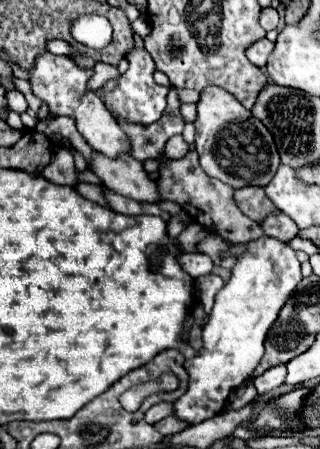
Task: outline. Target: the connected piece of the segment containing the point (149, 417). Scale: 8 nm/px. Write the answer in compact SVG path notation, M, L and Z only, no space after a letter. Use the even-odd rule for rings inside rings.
M160 402L160 404L152 406L150 410L146 410L144 420L146 420L148 424L154 424L154 422L158 422L158 420L162 420L162 418L170 416L170 410L172 410L172 406L170 406L168 402Z

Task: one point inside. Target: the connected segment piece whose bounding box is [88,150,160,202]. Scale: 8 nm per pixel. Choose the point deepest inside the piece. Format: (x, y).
(123, 174)

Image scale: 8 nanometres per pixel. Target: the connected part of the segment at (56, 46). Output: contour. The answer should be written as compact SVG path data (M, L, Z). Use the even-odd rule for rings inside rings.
M48 40L48 52L52 54L70 54L72 52L72 46L64 40Z

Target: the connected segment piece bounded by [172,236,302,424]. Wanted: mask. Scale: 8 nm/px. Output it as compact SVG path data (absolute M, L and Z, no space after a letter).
M270 236L248 242L246 252L238 256L236 266L232 268L230 280L216 294L210 320L202 330L200 354L184 362L190 376L188 390L172 404L172 416L192 424L208 420L224 410L230 392L252 378L264 356L266 334L300 280L300 262L288 244Z

